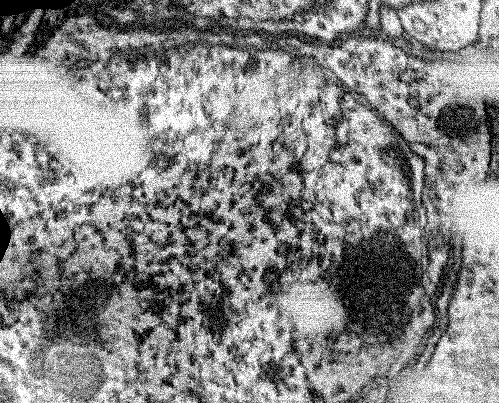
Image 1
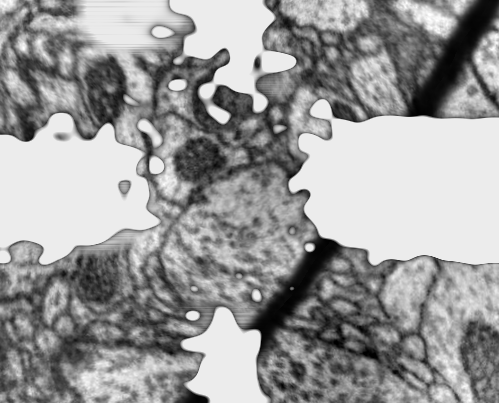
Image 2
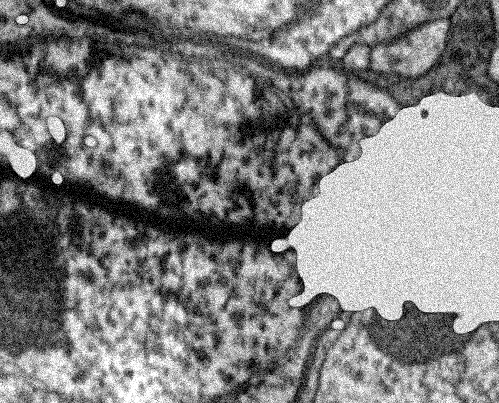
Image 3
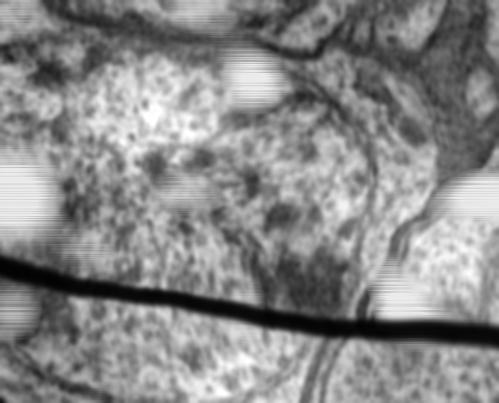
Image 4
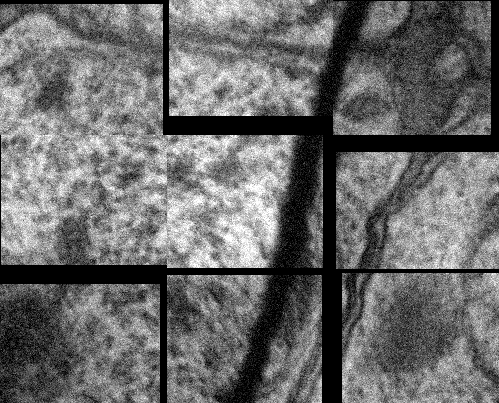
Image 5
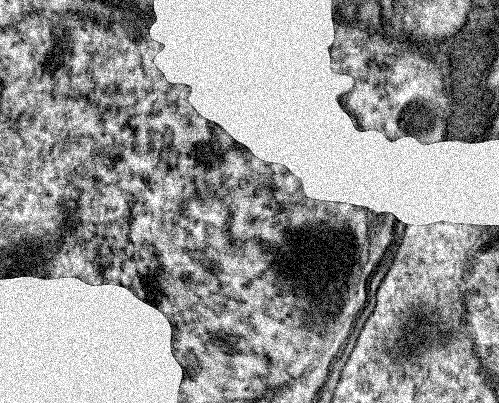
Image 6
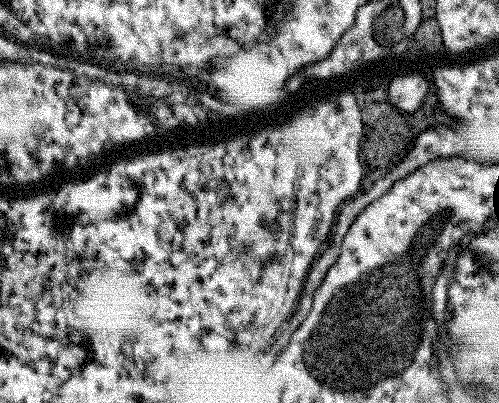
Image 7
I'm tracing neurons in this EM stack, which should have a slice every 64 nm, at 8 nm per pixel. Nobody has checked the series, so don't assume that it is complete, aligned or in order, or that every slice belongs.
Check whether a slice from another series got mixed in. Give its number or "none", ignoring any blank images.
2

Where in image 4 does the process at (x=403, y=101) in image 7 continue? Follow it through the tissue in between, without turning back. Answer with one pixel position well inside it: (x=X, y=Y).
(x=483, y=94)

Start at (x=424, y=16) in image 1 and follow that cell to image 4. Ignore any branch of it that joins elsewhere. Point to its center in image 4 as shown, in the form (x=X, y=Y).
(x=412, y=27)

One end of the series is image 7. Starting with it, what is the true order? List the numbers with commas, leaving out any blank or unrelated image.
7, 3, 4, 5, 6, 1

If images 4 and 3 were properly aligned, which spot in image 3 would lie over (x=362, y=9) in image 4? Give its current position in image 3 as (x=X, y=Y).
(x=360, y=26)

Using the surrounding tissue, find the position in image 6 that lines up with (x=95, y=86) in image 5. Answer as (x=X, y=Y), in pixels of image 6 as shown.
(x=92, y=52)

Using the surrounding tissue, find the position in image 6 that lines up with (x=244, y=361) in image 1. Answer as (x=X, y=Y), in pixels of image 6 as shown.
(x=186, y=327)

